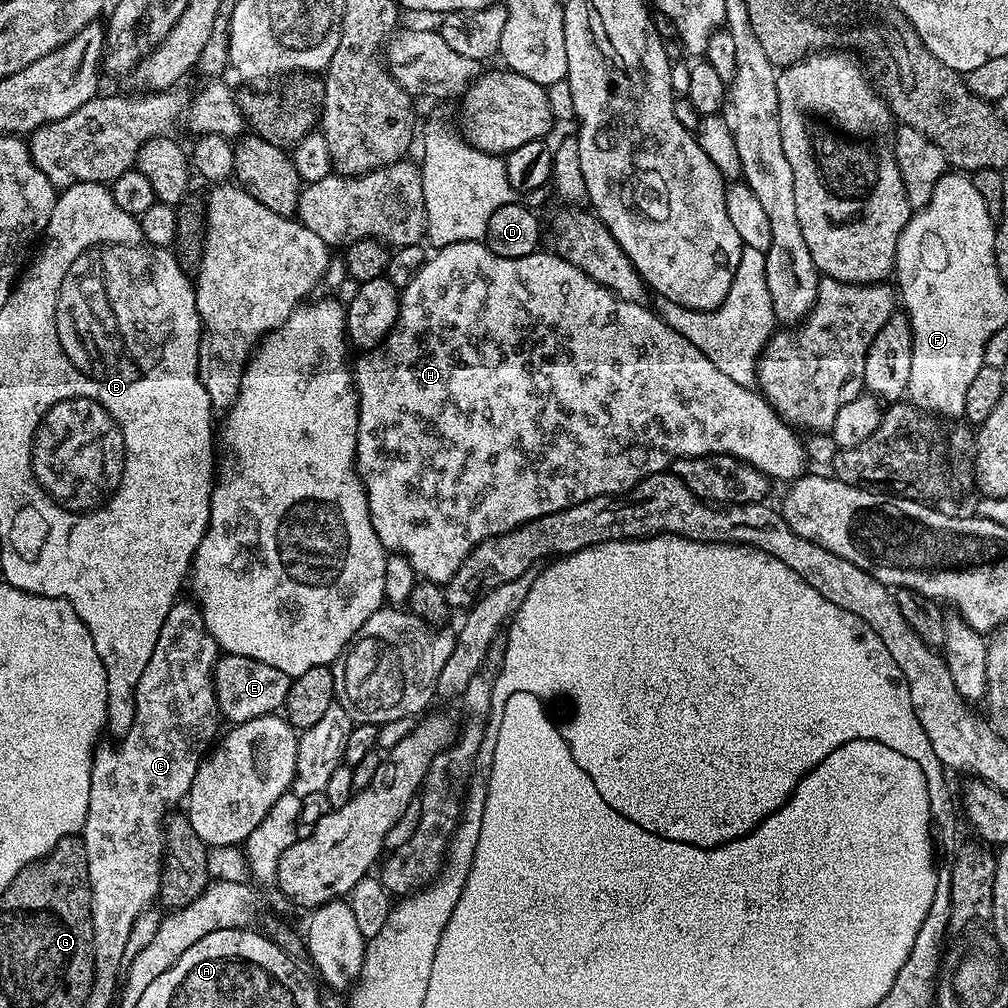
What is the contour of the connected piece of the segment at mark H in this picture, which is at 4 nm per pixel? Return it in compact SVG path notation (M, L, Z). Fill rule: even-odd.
M471 240L468 243L451 244L446 248L439 249L435 254L437 256L429 255L425 259L424 265L413 280L400 292L400 313L392 328L392 333L386 337L380 347L373 348L367 354L361 355L364 357L358 362L355 361L354 364L356 397L360 399L360 418L358 420L358 438L356 439L356 470L360 474L360 481L364 483L364 489L368 495L370 522L374 526L374 534L378 534L382 546L389 553L404 556L406 562L410 562L410 566L416 571L417 577L421 581L446 586L458 574L460 567L468 561L468 556L471 555L473 549L479 547L480 544L485 544L496 536L505 536L508 532L513 532L532 520L541 520L544 516L562 512L567 508L577 508L579 504L587 500L593 500L599 496L616 498L621 494L631 493L628 491L631 488L633 491L647 476L656 476L659 472L671 469L681 458L733 456L735 460L740 460L743 464L754 466L772 482L776 482L776 480L793 482L805 475L804 463L807 462L808 456L804 453L803 442L796 437L799 435L792 426L781 419L759 391L743 388L733 379L726 378L725 374L722 374L722 370L718 370L718 366L714 366L714 362L710 362L710 358L706 358L706 354L702 354L702 350L698 350L698 346L694 346L694 342L686 342L686 338L682 338L682 334L678 334L678 330L674 330L662 317L657 316L651 307L644 308L643 303L634 304L618 299L609 288L603 288L598 282L594 282L594 278L590 278L582 270L578 270L576 266L566 262L552 250L549 252L537 250L526 257L506 258L492 253L486 243Z

